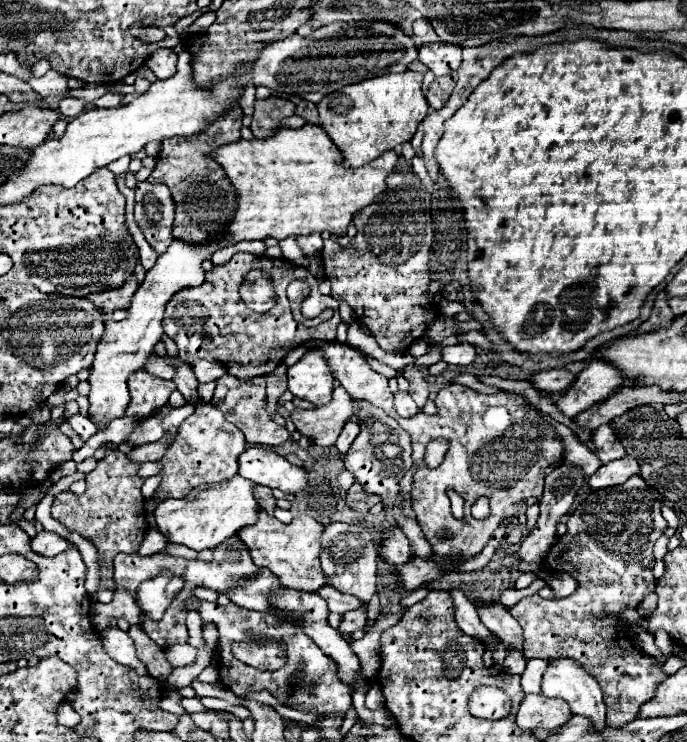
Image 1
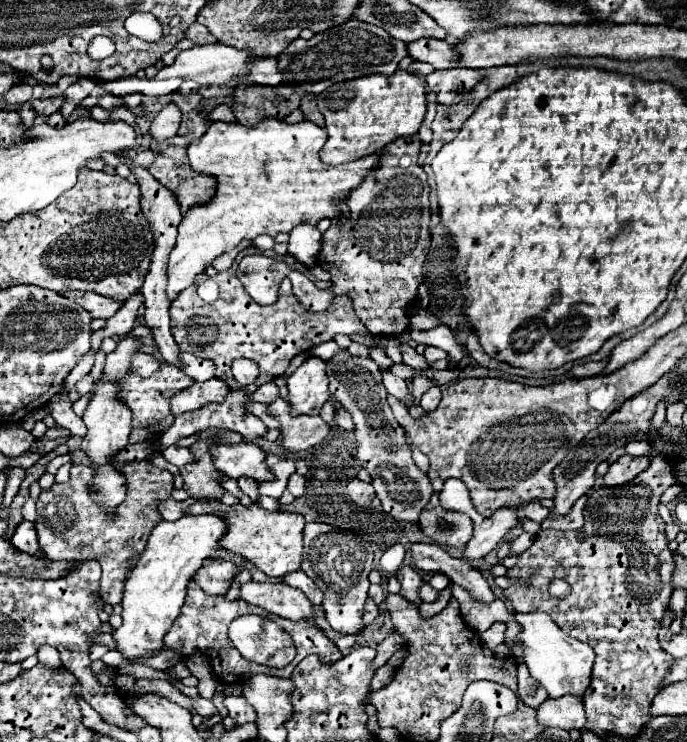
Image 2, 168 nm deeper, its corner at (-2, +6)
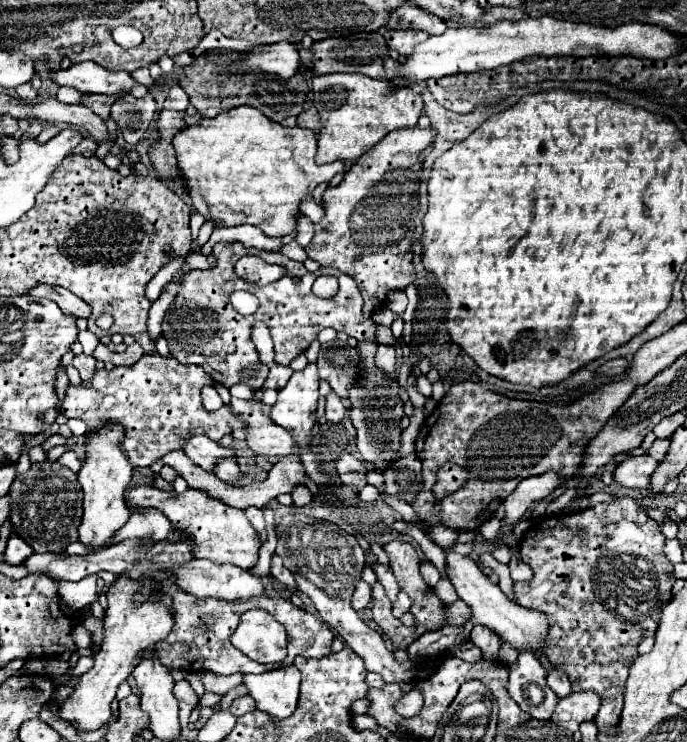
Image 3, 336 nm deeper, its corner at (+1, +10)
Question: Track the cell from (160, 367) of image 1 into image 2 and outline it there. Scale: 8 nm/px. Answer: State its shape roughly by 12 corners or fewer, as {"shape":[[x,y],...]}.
{"shape":[[136,354],[132,370],[140,376],[158,372],[162,362],[152,354]]}

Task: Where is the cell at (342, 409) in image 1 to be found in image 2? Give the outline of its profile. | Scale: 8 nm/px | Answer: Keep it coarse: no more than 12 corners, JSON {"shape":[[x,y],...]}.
{"shape":[[276,398],[268,410],[280,418],[288,452],[312,448],[330,434],[320,416],[292,416]]}

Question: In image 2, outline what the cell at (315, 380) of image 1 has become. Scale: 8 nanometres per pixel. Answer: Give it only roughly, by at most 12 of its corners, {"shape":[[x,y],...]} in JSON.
{"shape":[[312,356],[288,378],[292,414],[330,398],[326,362]]}

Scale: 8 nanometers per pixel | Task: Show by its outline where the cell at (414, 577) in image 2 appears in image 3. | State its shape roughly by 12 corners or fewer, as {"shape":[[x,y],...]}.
{"shape":[[409,542],[383,550],[403,592],[415,626],[381,630],[407,650],[421,634],[439,630],[445,604],[419,574],[419,554]]}

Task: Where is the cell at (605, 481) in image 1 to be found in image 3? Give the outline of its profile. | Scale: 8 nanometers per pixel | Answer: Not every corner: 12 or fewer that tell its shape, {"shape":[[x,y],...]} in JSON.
{"shape":[[629,456],[617,464],[613,480],[625,488],[649,488],[659,462]]}

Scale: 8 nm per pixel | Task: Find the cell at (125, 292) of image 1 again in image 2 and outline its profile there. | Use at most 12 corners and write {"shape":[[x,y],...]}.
{"shape":[[64,292],[92,318],[110,318],[124,302],[102,294]]}

